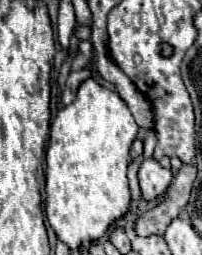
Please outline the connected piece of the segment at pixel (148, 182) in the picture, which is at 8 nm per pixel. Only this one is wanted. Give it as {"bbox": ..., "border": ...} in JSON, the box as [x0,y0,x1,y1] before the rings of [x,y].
{"bbox":[139,159,173,201],"border":[[[143,159],[139,165],[139,185],[141,185],[141,193],[147,201],[155,199],[157,195],[163,195],[165,189],[169,187],[173,175],[171,169],[165,169],[159,165],[159,161],[151,159]]]}

